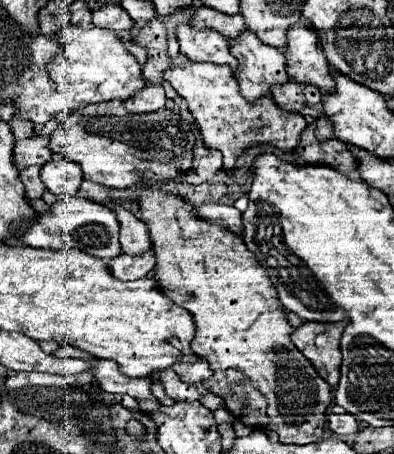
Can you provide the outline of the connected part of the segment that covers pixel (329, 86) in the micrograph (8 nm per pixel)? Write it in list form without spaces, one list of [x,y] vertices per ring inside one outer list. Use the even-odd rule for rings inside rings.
[[[304,20],[290,28],[284,56],[292,80],[318,86],[322,94],[334,92],[334,78],[326,64],[326,56],[322,56],[322,48],[318,48],[318,36],[314,36],[314,30]]]

